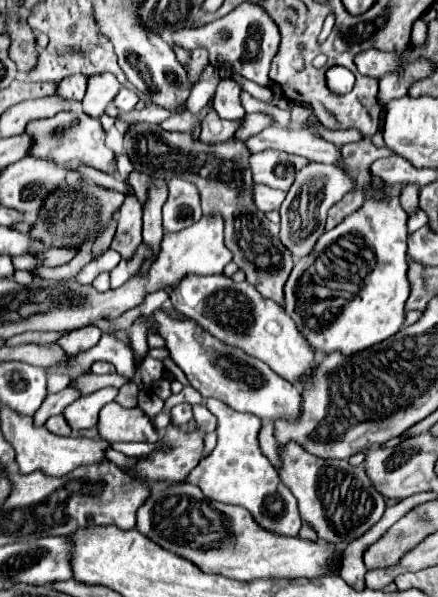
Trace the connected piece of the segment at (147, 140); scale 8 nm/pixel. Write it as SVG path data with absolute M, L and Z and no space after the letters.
M130 124L124 136L124 150L138 172L158 182L168 182L172 176L192 182L200 192L202 214L220 214L224 218L224 244L234 256L232 262L246 272L246 282L260 294L280 304L284 302L284 282L288 280L294 260L278 240L278 224L268 222L252 200L254 180L246 142L232 138L220 144L206 144L194 140L192 132L168 132L158 124Z

